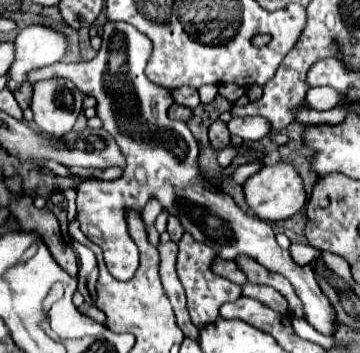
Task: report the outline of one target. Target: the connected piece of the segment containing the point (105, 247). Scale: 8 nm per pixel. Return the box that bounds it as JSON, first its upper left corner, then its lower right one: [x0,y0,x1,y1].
[28,21,336,337]

